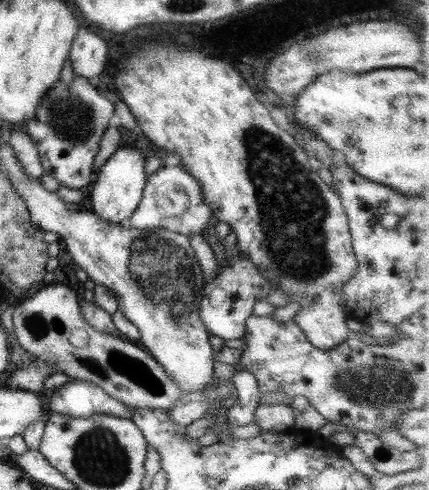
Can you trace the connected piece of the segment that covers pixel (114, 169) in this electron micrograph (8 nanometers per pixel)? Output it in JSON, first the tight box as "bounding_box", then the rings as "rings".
{"bounding_box":[90,146,147,226],"rings":[[[124,146],[124,148],[117,149],[101,166],[98,179],[90,194],[91,212],[103,218],[105,222],[113,224],[113,226],[115,224],[125,225],[141,202],[143,188],[147,180],[146,159],[145,154],[134,146]]]}

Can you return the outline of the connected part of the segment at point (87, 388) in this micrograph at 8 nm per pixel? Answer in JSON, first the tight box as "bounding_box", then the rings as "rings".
{"bounding_box":[45,379,132,418],"rings":[[[74,379],[64,383],[45,402],[48,413],[60,413],[74,418],[88,418],[95,414],[132,418],[130,406],[108,396],[90,381]]]}

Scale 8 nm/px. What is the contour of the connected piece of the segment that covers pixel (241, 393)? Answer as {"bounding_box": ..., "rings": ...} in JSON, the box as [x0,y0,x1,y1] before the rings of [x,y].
{"bounding_box":[227,368,262,427],"rings":[[[243,368],[232,375],[232,382],[235,392],[238,393],[238,400],[227,409],[228,423],[232,427],[237,427],[256,422],[256,407],[262,395],[256,377]]]}

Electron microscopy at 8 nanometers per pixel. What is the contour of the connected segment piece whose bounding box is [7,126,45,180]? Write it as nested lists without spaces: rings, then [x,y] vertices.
[[[22,126],[12,127],[9,130],[10,139],[7,144],[14,150],[16,159],[24,168],[24,174],[32,180],[39,180],[45,174],[45,170],[33,140]]]

